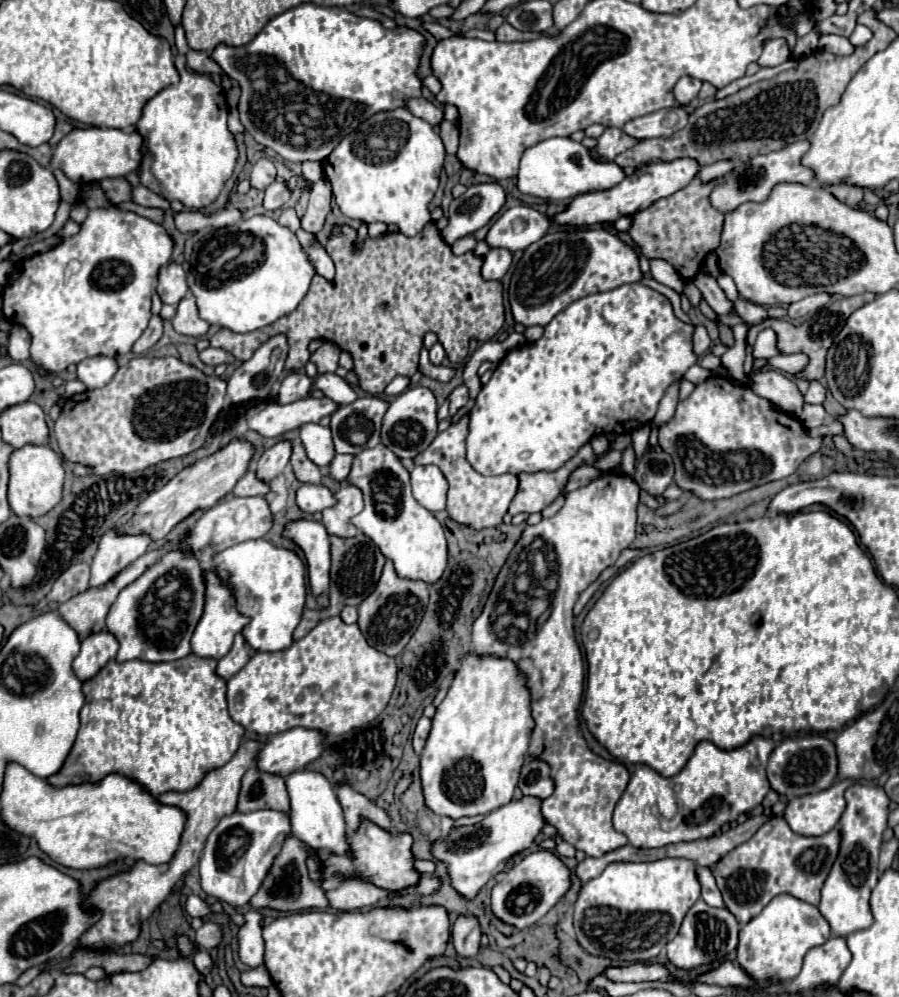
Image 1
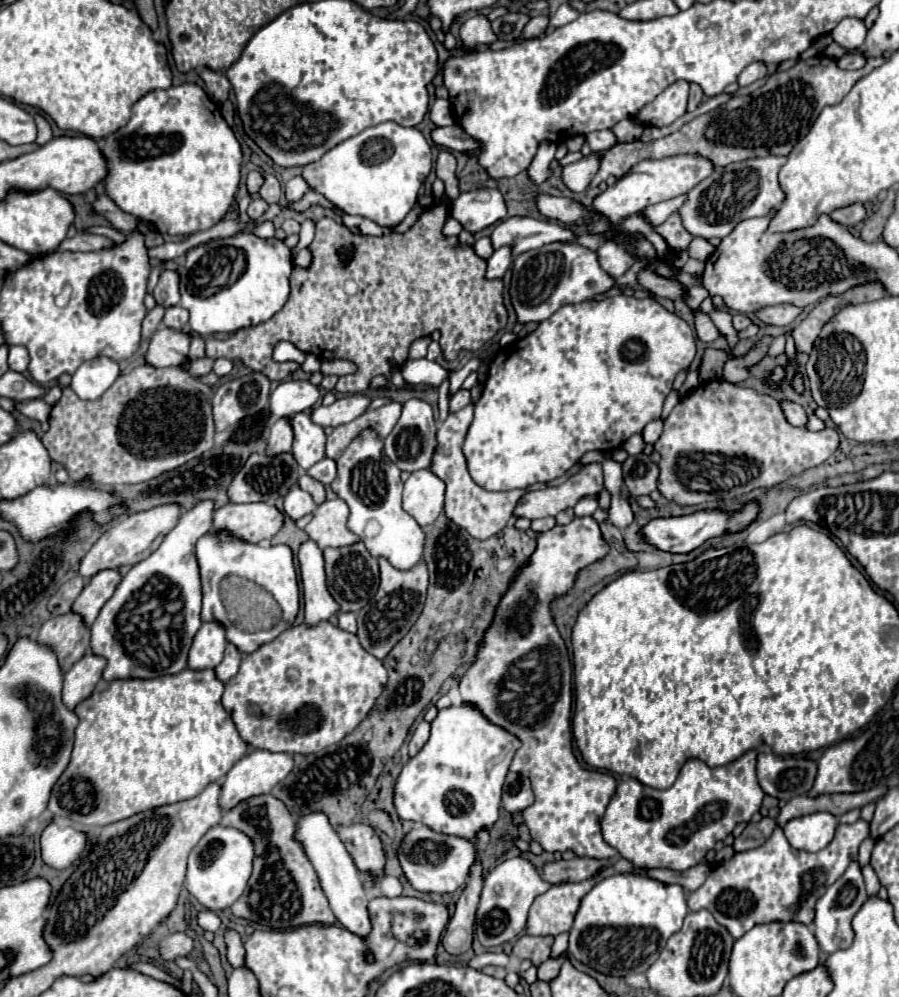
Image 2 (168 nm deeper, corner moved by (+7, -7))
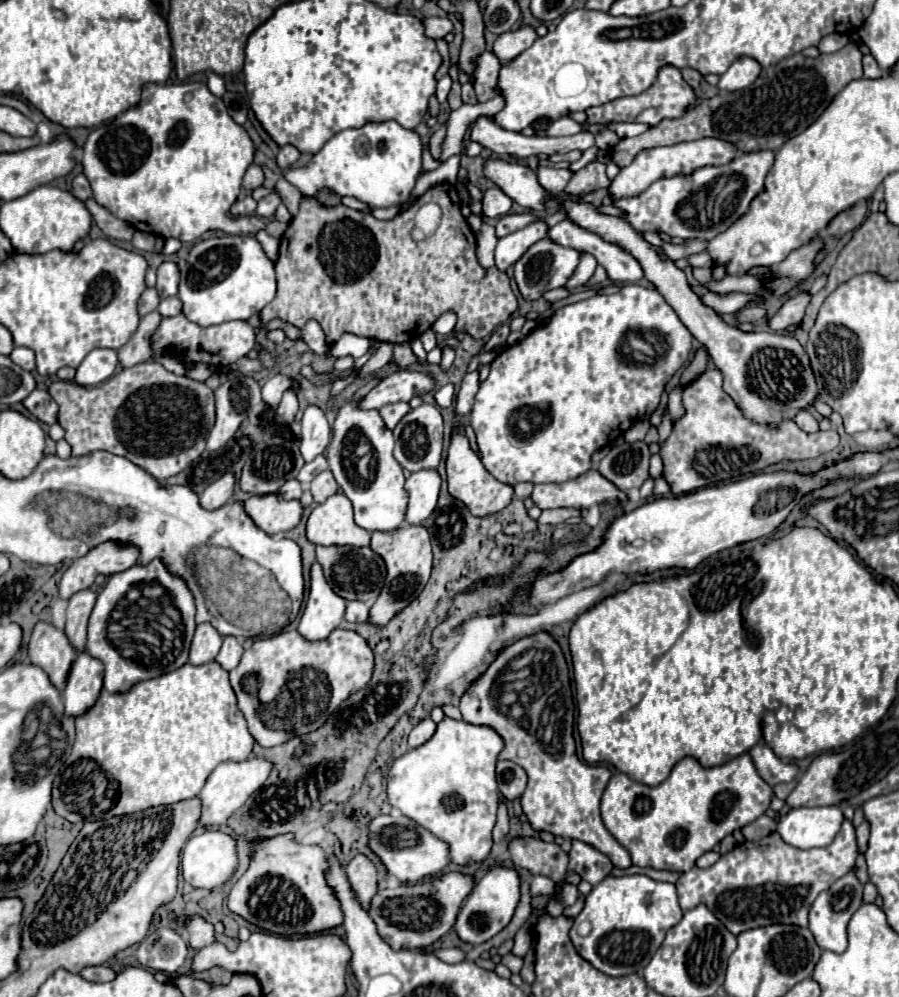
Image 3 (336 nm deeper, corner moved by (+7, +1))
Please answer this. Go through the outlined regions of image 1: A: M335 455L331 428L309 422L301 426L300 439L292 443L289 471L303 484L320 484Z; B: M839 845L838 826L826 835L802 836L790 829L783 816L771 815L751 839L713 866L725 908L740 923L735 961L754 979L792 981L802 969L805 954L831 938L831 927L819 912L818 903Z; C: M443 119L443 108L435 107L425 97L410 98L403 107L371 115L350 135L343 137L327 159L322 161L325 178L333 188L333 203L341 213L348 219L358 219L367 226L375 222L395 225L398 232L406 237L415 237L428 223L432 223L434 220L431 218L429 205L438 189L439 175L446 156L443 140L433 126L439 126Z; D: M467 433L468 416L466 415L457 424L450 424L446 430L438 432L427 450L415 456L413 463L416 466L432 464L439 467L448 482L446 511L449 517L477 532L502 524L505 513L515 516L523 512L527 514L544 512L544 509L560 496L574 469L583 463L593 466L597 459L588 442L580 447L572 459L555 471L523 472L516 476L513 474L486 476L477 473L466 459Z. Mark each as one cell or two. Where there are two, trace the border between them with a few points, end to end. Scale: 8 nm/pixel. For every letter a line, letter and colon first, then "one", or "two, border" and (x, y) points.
A: two, border (299, 439), (306, 455), (323, 473)
B: two, border (817, 906), (792, 894), (777, 894), (755, 916), (740, 926)
C: two, border (403, 106), (416, 116), (426, 120), (432, 126)
D: two, border (516, 475), (517, 489), (510, 500), (508, 512)

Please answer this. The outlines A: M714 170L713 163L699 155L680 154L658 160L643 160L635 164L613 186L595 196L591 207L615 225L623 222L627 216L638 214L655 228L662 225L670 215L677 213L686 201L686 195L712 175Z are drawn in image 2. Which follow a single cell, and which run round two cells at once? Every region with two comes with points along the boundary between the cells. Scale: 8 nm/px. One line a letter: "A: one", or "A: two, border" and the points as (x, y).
A: two, border (685, 195), (677, 195), (646, 205), (637, 213)

